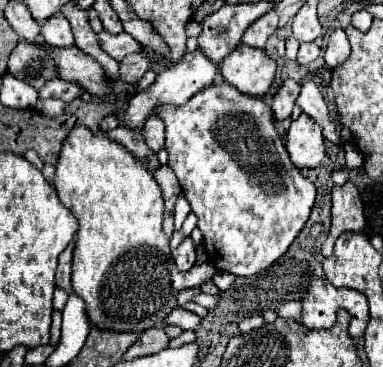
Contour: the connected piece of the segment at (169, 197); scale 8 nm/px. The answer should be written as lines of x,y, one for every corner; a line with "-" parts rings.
166,165
156,167
152,173
158,185
160,185
162,193
164,193
164,203
166,203
164,233
166,233
166,237
172,237
172,233
174,233
174,227
172,227
174,219
172,219
172,215
174,215
176,199
178,199
178,195
180,195
180,185
178,185
178,180
173,171
170,167
166,167

